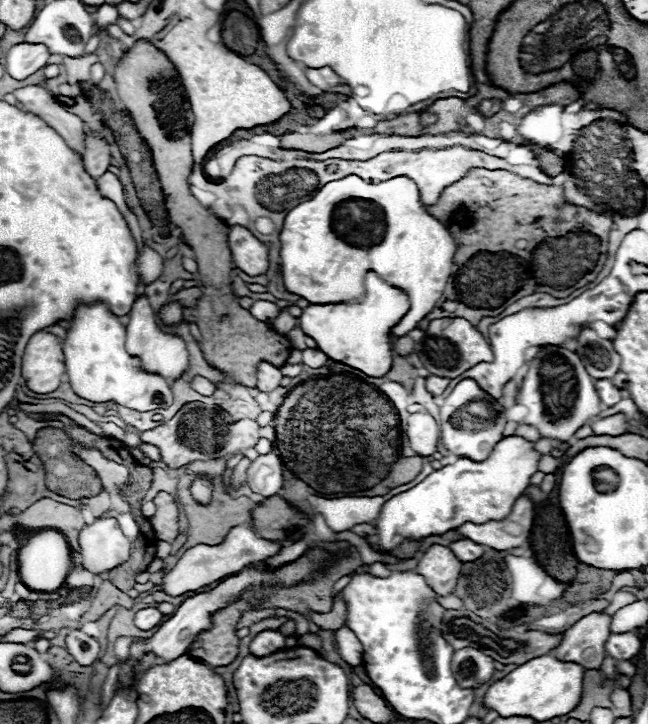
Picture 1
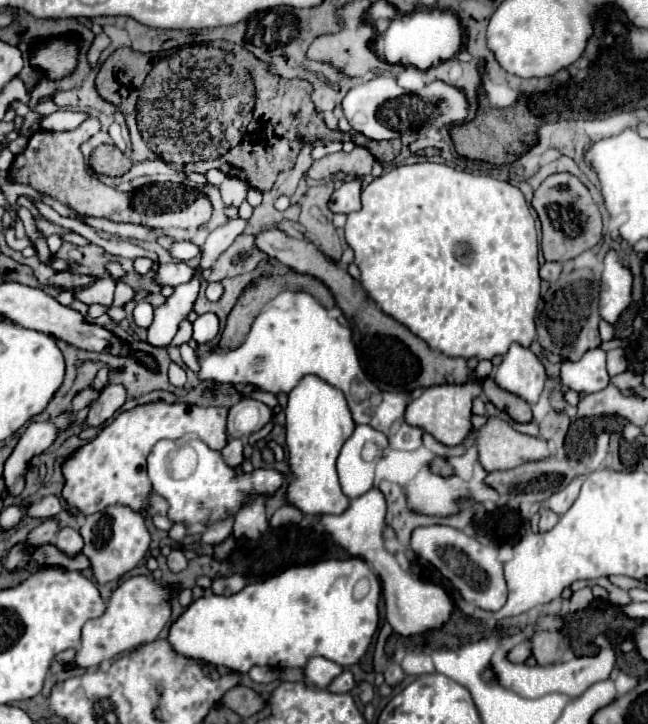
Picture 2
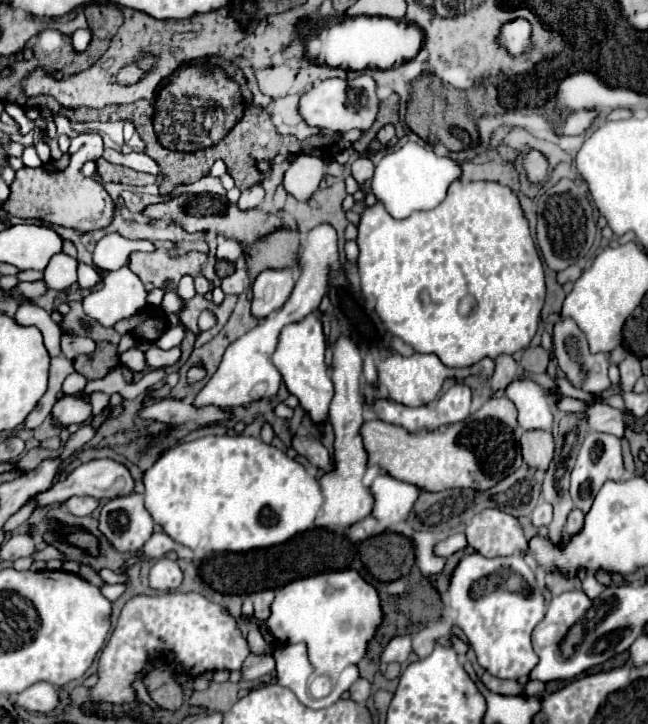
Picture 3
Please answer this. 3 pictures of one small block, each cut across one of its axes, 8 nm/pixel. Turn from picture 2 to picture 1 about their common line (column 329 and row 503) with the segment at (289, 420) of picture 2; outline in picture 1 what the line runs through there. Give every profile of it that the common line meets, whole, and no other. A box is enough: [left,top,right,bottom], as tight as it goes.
[370,436,540,552]

